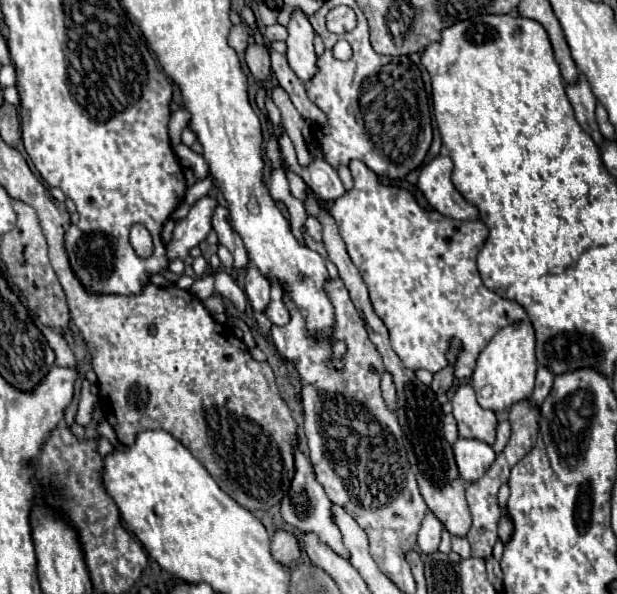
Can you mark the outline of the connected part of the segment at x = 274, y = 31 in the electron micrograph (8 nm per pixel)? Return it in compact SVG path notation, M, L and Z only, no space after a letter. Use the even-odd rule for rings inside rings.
M273 24L265 30L265 40L267 42L275 42L275 40L285 40L287 38L287 30L281 24Z

